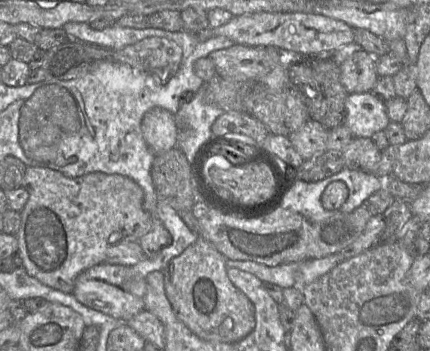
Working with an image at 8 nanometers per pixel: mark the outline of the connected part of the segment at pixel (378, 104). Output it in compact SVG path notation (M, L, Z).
M372 92L348 94L345 100L346 126L353 137L371 138L378 131L385 130L390 120L385 102Z

